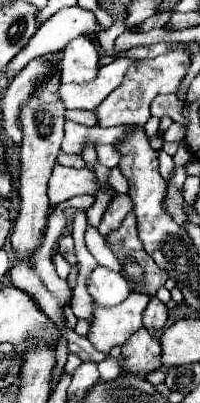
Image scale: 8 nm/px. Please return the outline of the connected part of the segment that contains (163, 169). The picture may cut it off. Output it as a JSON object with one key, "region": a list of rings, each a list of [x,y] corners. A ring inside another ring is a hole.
{"region":[[[158,151],[158,161],[160,161],[160,175],[170,181],[172,179],[172,169],[174,169],[174,161],[170,155],[166,155],[164,151]]]}

